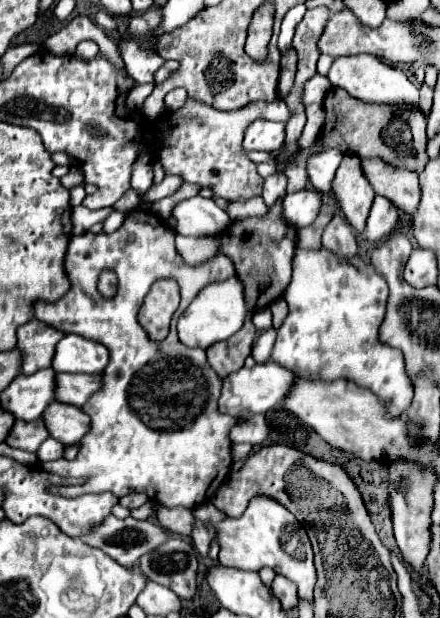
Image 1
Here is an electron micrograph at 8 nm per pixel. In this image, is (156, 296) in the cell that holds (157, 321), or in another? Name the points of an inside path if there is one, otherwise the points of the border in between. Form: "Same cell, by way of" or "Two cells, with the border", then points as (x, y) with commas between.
Same cell, by way of (156, 308)

